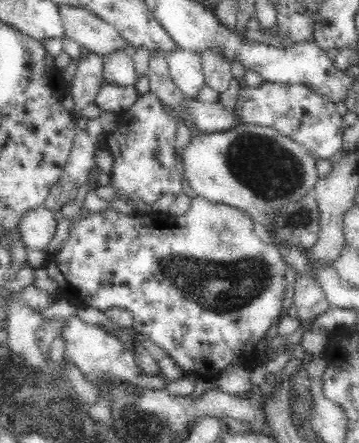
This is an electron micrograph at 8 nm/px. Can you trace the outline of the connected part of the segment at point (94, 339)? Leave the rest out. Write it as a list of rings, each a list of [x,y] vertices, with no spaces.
[[[71,316],[63,322],[61,328],[61,341],[65,348],[65,359],[68,362],[73,362],[82,378],[87,382],[98,386],[105,382],[119,382],[131,385],[131,387],[139,387],[141,389],[163,390],[165,381],[163,379],[151,379],[139,371],[137,363],[135,363],[133,353],[123,349],[121,341],[115,336],[108,333],[100,325],[85,323],[78,316]]]

